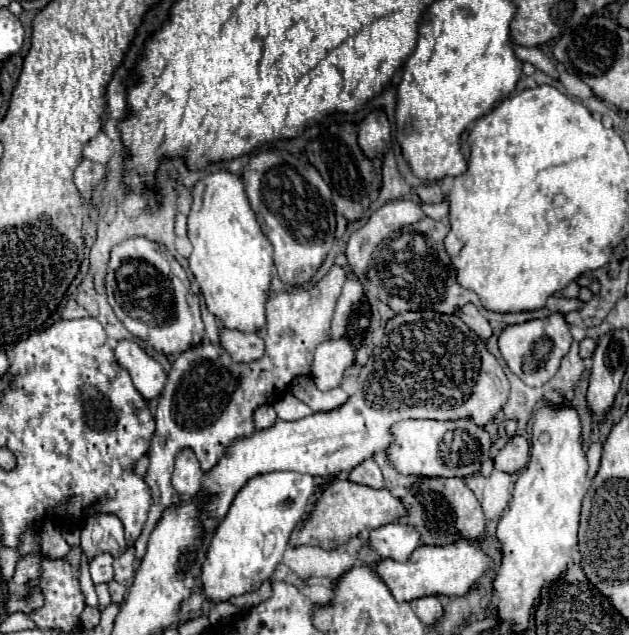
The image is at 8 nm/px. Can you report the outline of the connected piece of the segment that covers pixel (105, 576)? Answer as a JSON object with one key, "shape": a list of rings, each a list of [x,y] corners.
{"shape":[[[98,554],[90,562],[90,574],[94,584],[110,582],[112,580],[112,554]]]}

